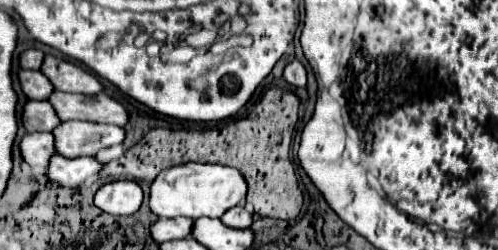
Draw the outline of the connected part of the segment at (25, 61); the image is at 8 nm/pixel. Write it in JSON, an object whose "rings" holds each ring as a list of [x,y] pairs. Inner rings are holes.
{"rings":[[[27,49],[19,55],[21,69],[41,69],[43,65],[43,51],[39,49]]]}

